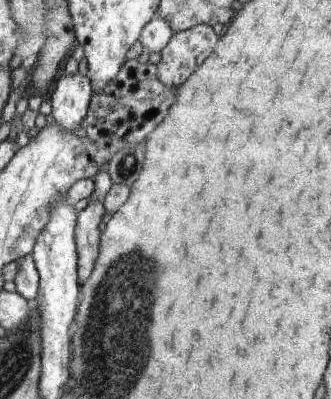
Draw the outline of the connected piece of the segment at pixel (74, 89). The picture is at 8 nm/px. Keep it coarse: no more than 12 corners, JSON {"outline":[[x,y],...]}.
{"outline":[[87,74],[61,76],[50,98],[63,131],[77,131],[94,90]]}

